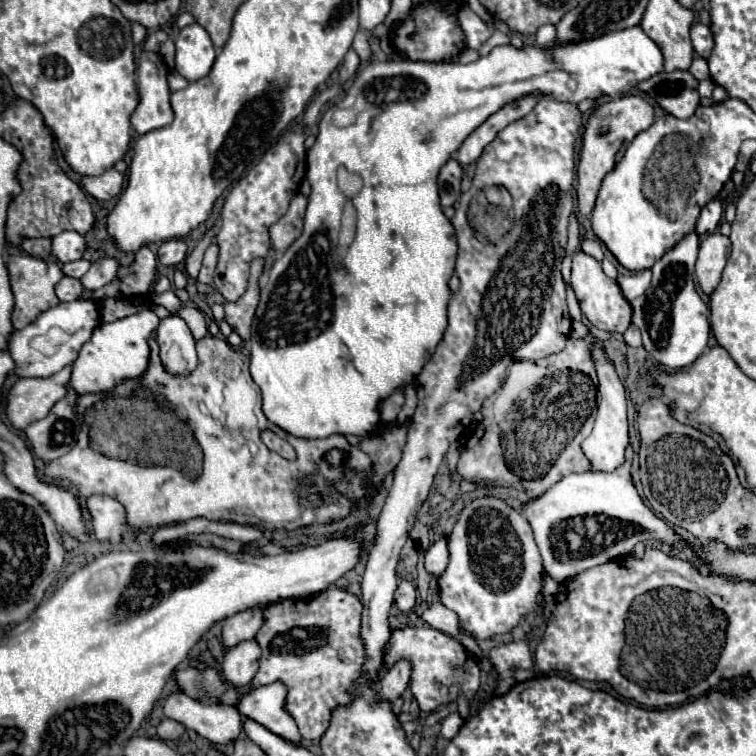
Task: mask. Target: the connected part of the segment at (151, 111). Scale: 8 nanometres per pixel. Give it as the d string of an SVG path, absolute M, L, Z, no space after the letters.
M143 52L137 68L139 106L131 116L131 124L137 134L145 134L155 128L163 128L173 122L173 110L169 104L171 90L167 86L167 66L159 54Z

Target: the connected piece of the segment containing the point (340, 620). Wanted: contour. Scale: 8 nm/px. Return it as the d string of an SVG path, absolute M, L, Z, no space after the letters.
M331 586L311 598L271 604L263 616L265 622L255 636L263 654L251 688L275 680L285 682L287 712L295 718L301 738L319 740L329 728L333 710L355 700L351 688L363 676L367 658L361 640L361 602L347 590Z

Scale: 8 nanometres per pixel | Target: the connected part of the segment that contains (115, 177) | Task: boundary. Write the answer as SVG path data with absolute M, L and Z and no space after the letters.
M115 168L103 172L101 176L85 176L81 178L85 190L97 198L97 200L111 200L115 196L119 196L119 192L123 190L123 174L119 174Z

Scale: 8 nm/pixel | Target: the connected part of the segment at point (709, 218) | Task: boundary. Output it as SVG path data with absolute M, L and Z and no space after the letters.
M719 198L711 200L703 210L701 210L701 216L697 220L697 234L701 238L717 232L719 224L721 224L721 218L723 218L723 202Z

